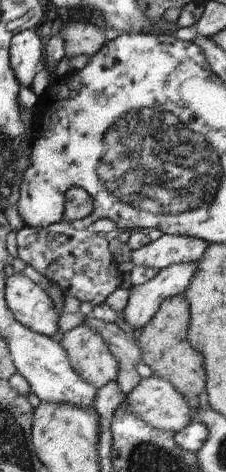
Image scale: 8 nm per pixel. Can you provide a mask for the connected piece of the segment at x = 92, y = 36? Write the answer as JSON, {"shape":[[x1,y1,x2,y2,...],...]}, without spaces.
{"shape":[[66,18,59,27,59,35,66,42,65,60,80,54,95,55,106,44,105,32,91,22,73,22]]}

